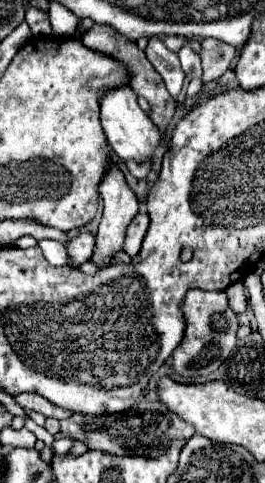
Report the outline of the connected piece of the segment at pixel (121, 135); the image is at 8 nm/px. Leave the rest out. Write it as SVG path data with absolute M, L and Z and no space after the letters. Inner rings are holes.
M128 85L112 89L104 97L100 97L100 121L102 121L102 127L104 127L106 139L112 147L112 151L122 161L132 161L132 159L134 161L146 161L146 159L152 157L152 153L160 145L158 129L152 125L152 121L140 109L136 99L138 99L136 93Z

